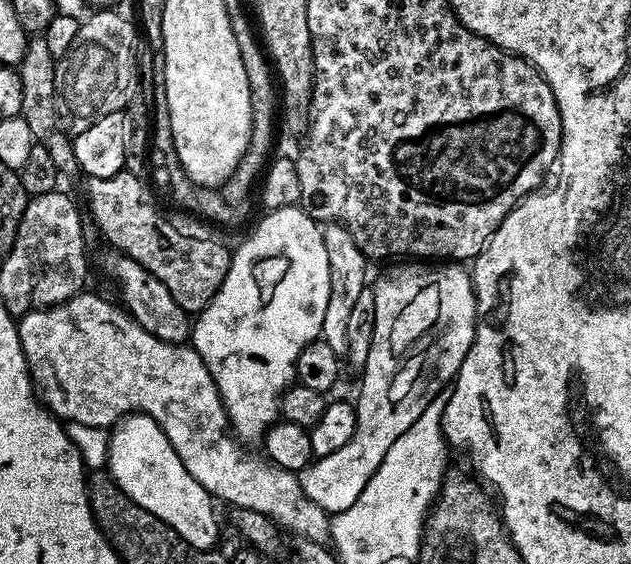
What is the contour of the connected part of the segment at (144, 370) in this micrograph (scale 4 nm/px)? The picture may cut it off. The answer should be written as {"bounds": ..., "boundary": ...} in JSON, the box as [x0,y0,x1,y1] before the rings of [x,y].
{"bounds":[18,291,331,545],"boundary":[[[80,291],[74,297],[63,301],[59,305],[50,305],[48,309],[30,309],[28,313],[24,313],[22,317],[18,318],[19,342],[27,360],[27,370],[31,372],[32,382],[41,390],[43,404],[64,423],[76,421],[77,423],[85,423],[89,427],[97,427],[98,429],[114,427],[131,413],[148,413],[159,424],[161,431],[165,431],[169,443],[173,443],[173,451],[177,451],[177,455],[181,455],[181,463],[185,463],[185,471],[189,471],[189,475],[193,475],[193,479],[197,479],[197,483],[201,483],[201,487],[205,487],[205,491],[210,493],[212,498],[218,499],[220,502],[222,502],[221,500],[228,501],[228,506],[237,509],[261,511],[261,515],[271,518],[276,525],[288,534],[290,534],[289,532],[297,533],[295,535],[298,538],[312,541],[318,545],[327,545],[331,539],[331,517],[321,507],[317,507],[317,503],[313,503],[313,499],[301,487],[296,474],[290,473],[287,469],[272,465],[270,461],[262,456],[259,456],[260,458],[254,457],[253,454],[246,453],[243,450],[246,448],[236,440],[232,430],[229,428],[227,412],[223,406],[221,395],[217,391],[217,383],[213,383],[213,375],[209,375],[209,367],[205,367],[199,352],[187,343],[175,344],[154,338],[153,335],[135,322],[134,318],[131,317],[131,314],[125,308],[120,307],[118,304],[115,304],[116,306],[110,305],[105,298],[98,297],[95,293],[87,292]]]}

